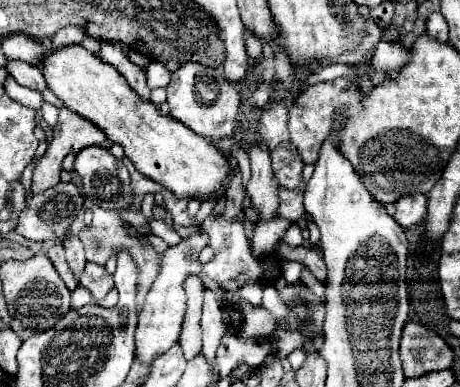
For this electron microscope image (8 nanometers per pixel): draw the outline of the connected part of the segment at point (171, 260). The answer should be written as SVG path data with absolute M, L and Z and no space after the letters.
M199 233L195 237L183 239L179 245L175 247L167 247L165 255L163 255L163 267L159 277L155 279L145 305L139 313L139 323L137 323L137 331L135 331L135 341L137 341L137 349L135 349L135 357L139 363L153 363L163 351L167 351L181 333L181 323L183 323L183 315L185 315L185 291L183 291L183 279L189 273L201 277L206 287L211 290L220 290L219 284L205 277L197 259L199 259L199 251L207 245L207 235Z

